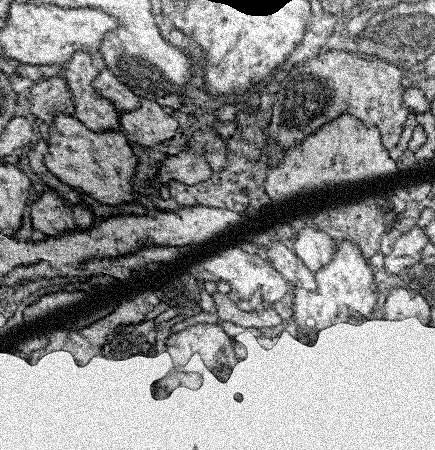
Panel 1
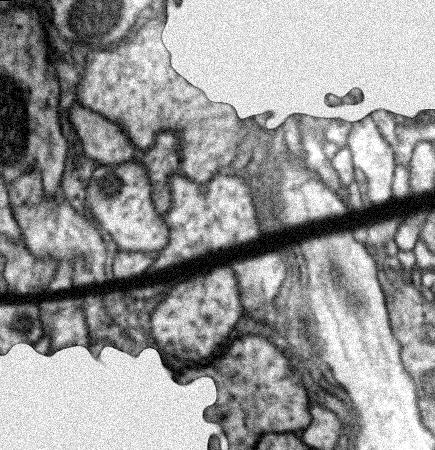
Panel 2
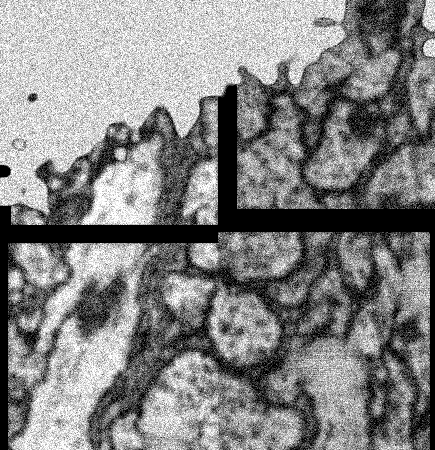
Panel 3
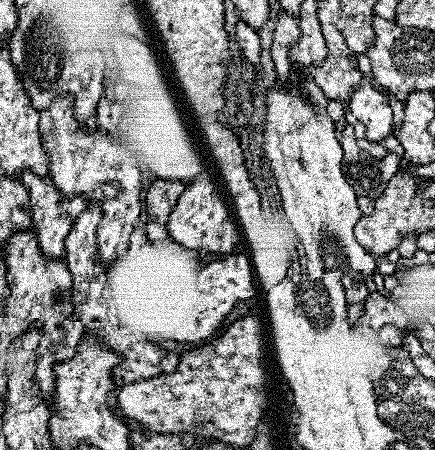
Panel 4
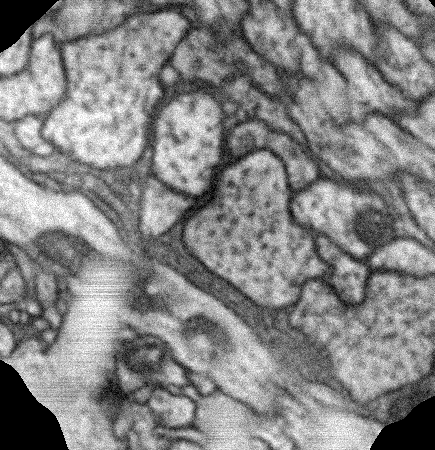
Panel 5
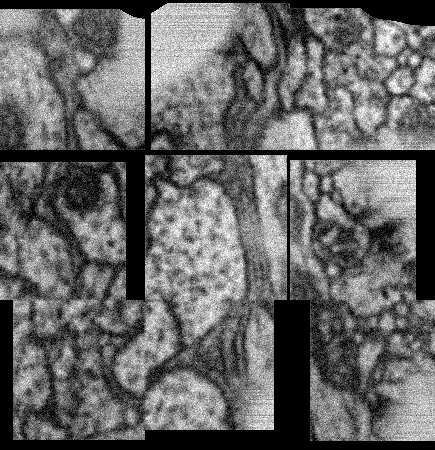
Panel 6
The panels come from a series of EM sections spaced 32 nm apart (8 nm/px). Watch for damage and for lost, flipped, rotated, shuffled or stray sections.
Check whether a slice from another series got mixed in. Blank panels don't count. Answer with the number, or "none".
1

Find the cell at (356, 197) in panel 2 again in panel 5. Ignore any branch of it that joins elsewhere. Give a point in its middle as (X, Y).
(145, 360)

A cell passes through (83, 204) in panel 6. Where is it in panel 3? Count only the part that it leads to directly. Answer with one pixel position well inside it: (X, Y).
(353, 135)

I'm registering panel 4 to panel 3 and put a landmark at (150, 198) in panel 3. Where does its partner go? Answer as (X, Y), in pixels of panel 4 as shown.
(283, 163)

